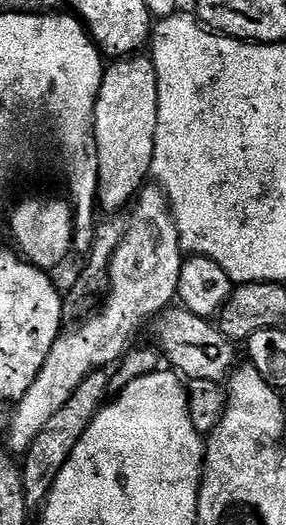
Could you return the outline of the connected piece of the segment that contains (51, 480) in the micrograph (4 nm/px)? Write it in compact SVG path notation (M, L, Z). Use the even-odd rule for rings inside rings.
M106 373L90 374L71 393L65 408L61 408L61 412L57 412L57 416L53 416L53 420L49 420L49 424L45 424L45 428L41 428L41 432L37 432L37 438L33 440L33 444L26 454L22 455L23 491L28 507L39 508L46 502L49 492L57 480L57 472L61 472L61 468L65 464L65 460L69 460L77 440L85 432L85 428L89 428L89 424L95 419L95 415L99 413L101 405L107 398L107 384L108 375Z

